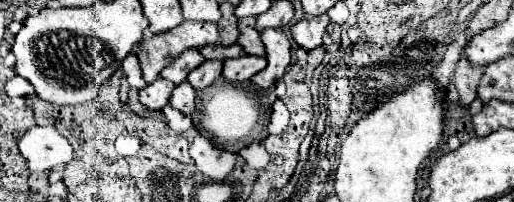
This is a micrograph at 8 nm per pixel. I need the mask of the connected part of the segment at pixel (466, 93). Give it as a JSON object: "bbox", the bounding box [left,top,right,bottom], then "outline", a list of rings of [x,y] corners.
{"bbox":[455,53,483,109],"outline":[[[461,53],[461,59],[455,69],[455,87],[459,91],[461,107],[467,109],[471,105],[471,101],[477,97],[477,85],[479,85],[481,75],[483,75],[483,69],[471,69]]]}

